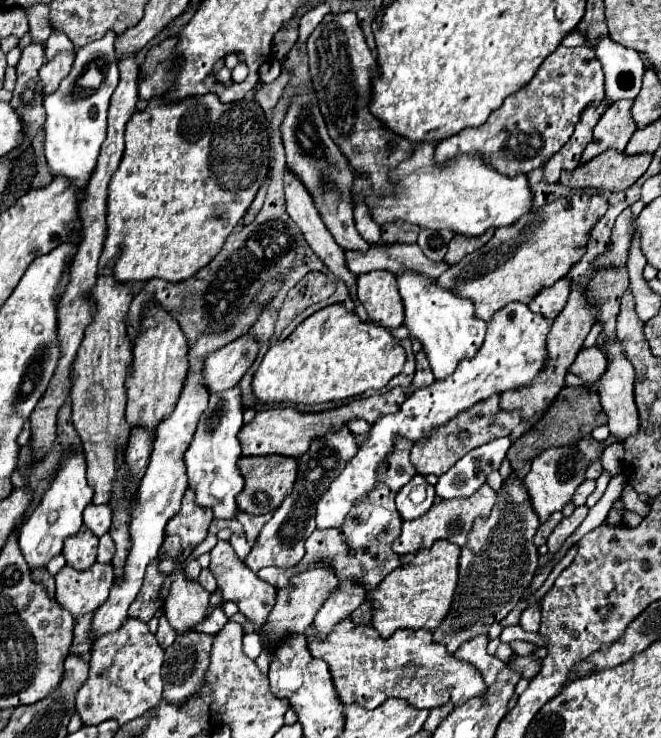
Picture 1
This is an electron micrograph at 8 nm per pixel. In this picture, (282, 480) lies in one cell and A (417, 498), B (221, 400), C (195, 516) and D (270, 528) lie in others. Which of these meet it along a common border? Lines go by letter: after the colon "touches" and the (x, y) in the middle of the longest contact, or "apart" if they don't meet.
A: apart
B: touches (243, 480)
C: apart
D: touches (292, 487)

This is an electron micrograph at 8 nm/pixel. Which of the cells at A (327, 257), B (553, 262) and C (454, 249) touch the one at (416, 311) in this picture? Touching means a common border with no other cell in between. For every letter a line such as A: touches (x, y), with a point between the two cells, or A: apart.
A: apart
B: touches (463, 298)
C: apart

